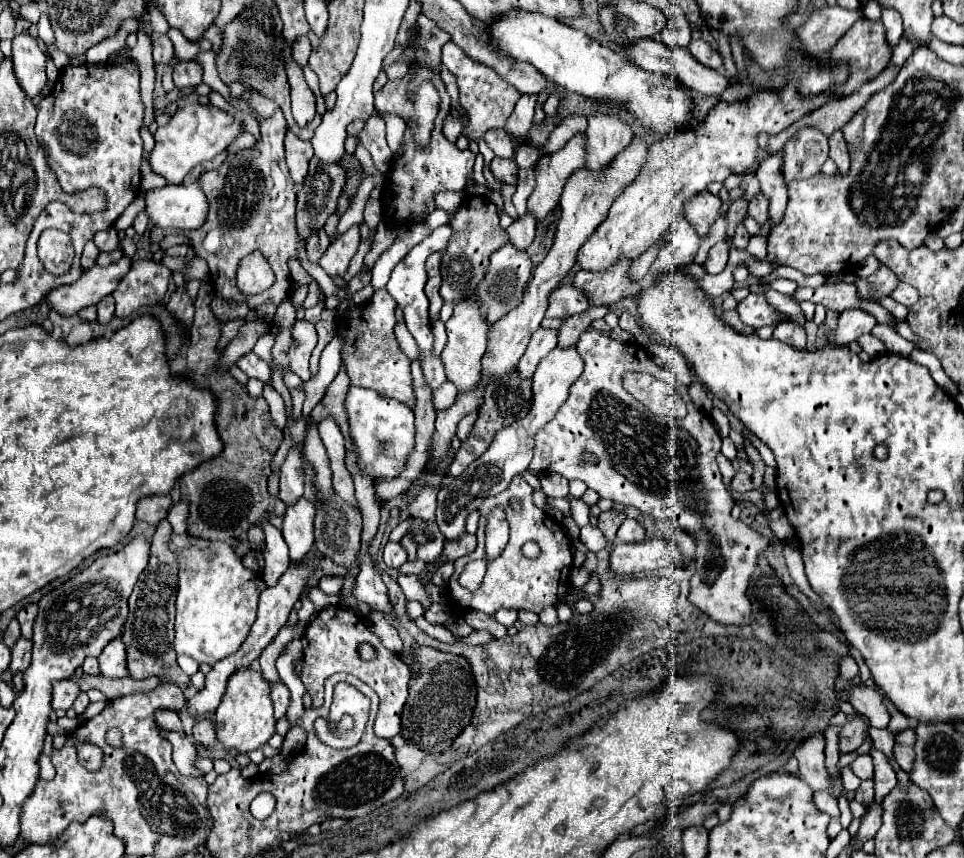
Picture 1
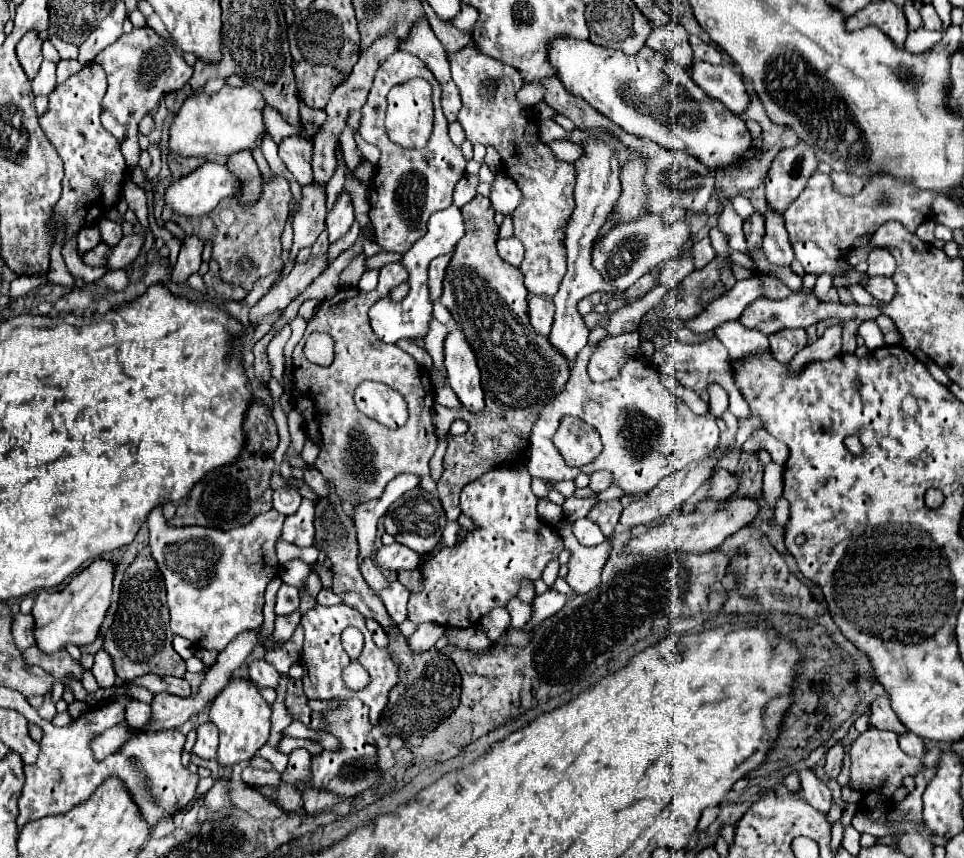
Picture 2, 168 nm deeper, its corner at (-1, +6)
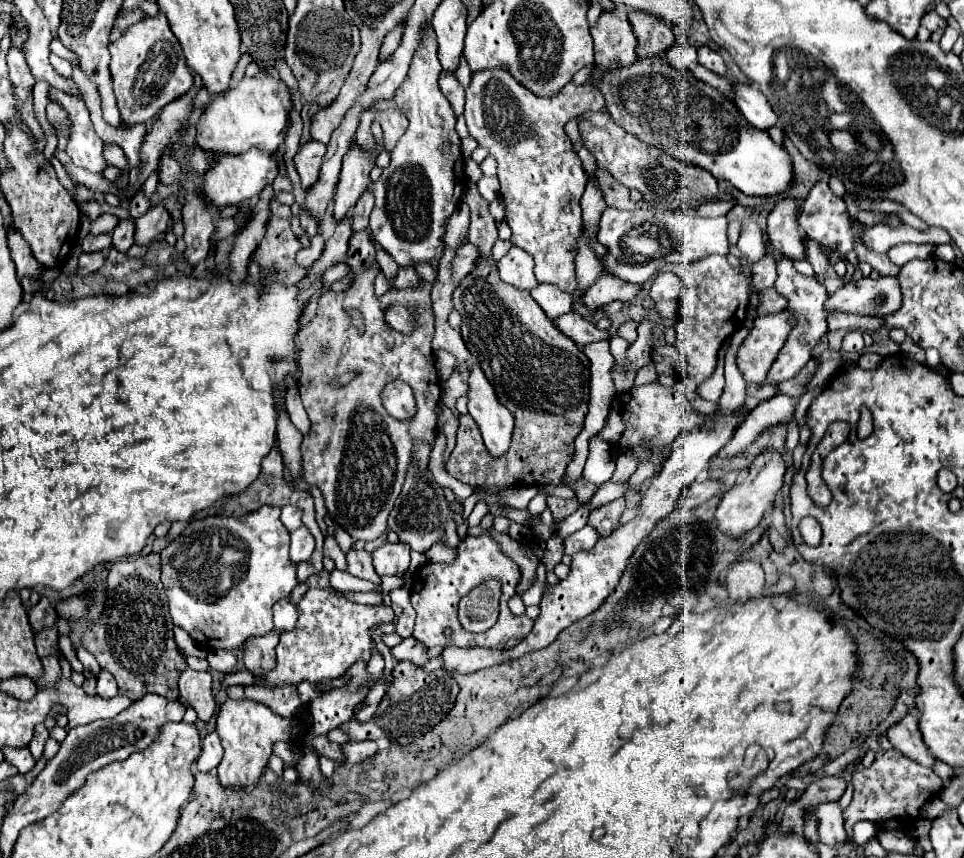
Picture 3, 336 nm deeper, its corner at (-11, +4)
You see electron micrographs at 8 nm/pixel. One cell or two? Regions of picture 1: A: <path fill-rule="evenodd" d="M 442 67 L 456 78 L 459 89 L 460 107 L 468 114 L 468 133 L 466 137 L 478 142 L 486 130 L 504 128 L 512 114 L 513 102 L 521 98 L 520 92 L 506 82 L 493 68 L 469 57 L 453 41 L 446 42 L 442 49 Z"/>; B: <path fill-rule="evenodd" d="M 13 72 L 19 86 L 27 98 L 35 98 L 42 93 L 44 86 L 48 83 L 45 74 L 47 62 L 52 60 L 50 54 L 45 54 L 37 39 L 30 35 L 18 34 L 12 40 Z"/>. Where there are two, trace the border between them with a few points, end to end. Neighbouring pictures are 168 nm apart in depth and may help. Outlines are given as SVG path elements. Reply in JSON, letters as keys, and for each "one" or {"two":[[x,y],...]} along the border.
{"A":"one","B":"one"}

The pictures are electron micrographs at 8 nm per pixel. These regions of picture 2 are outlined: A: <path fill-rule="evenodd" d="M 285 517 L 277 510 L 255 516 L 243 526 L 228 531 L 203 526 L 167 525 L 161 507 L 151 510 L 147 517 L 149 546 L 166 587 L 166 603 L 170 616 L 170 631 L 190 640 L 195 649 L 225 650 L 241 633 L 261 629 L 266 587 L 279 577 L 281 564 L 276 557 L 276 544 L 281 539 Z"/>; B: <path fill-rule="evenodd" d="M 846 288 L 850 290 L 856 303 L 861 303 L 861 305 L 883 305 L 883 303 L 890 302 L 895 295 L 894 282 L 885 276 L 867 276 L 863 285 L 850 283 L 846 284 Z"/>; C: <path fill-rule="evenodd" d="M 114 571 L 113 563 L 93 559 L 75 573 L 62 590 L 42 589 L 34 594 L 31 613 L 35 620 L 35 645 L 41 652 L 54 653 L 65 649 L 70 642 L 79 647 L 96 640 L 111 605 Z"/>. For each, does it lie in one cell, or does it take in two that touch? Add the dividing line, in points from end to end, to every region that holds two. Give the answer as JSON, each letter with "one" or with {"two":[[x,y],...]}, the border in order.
{"A":"one","B":{"two":[[863,285],[862,287],[876,300],[883,302]]},"C":"one"}

